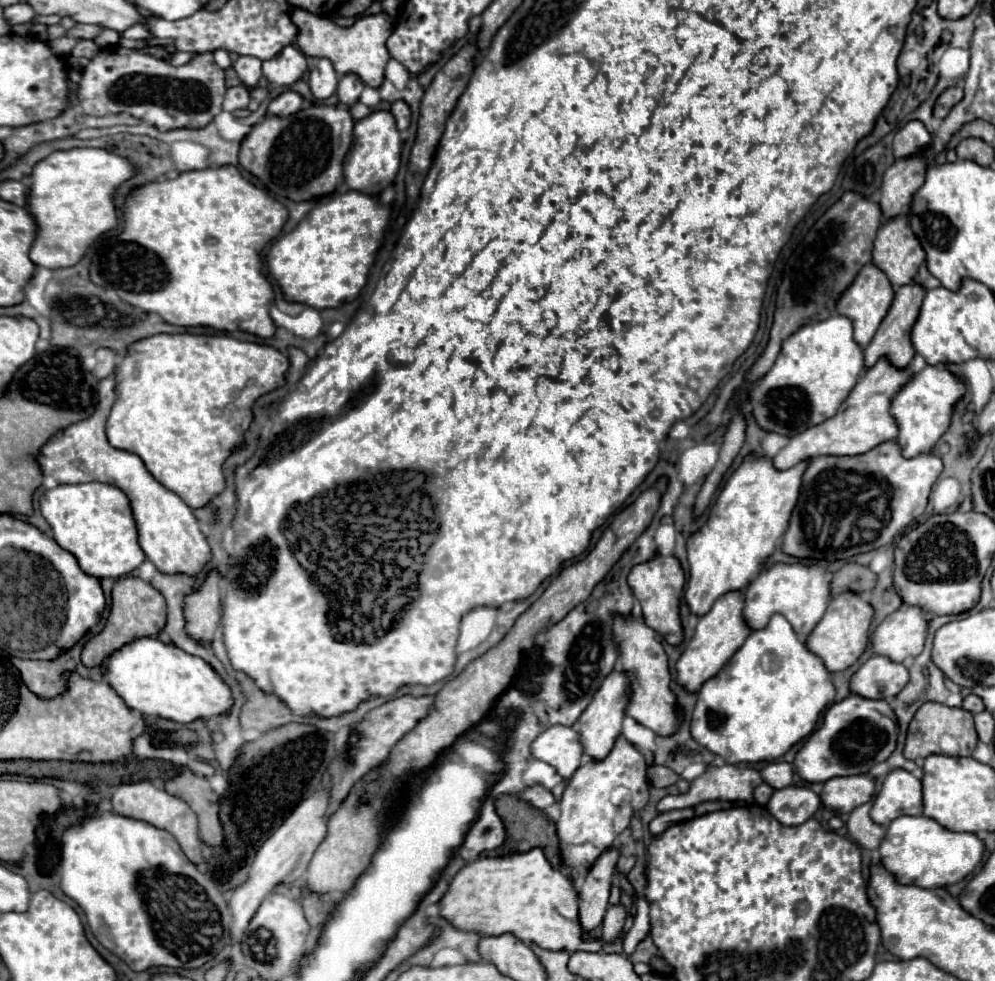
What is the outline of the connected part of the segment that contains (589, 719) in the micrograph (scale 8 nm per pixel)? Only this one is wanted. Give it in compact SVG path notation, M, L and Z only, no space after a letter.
M613 669L603 679L603 683L601 683L599 691L593 695L593 701L589 703L589 707L581 713L581 717L573 725L573 729L577 729L581 733L581 743L589 757L603 759L611 751L617 735L621 733L621 725L623 725L623 717L625 717L629 699L631 699L631 681L629 681L627 673Z

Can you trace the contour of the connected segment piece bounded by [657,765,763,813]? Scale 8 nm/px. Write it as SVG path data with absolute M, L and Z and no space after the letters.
M723 765L723 767L707 767L705 773L701 777L697 777L691 783L689 793L685 795L667 795L657 803L657 809L663 811L673 811L673 809L685 809L685 807L693 807L701 801L713 801L713 799L723 799L723 801L743 801L743 803L753 803L753 791L755 787L759 787L763 783L763 777L757 769L749 767L749 765Z

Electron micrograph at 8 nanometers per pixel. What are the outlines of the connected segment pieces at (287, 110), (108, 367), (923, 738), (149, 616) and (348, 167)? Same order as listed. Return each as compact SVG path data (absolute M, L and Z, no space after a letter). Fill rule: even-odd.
M287 89L285 93L281 93L279 97L275 97L269 103L269 113L271 115L277 115L277 117L289 117L289 115L297 113L303 107L303 101L305 99L297 91Z
M101 347L101 349L97 349L95 357L99 359L99 363L97 363L97 367L95 367L97 377L99 377L99 379L109 377L109 375L115 371L115 365L117 365L117 353L115 353L113 349L109 349L109 347Z
M923 703L919 707L919 711L915 713L911 725L909 725L907 743L905 743L905 757L915 761L919 757L925 759L929 755L941 752L949 756L969 757L975 751L977 741L979 741L979 737L977 737L975 725L973 725L973 715L969 711L965 711L965 709L951 709L951 707L943 705L943 703ZM939 739L941 739L940 749ZM957 741L959 741L959 744Z
M123 577L113 587L113 605L105 623L105 629L95 635L81 653L81 661L85 667L99 667L109 655L119 651L141 637L157 637L167 623L167 607L161 593L157 593L151 585L141 581L139 577Z
M373 111L365 119L355 123L353 145L345 157L343 173L349 189L363 191L369 195L379 195L389 183L393 183L401 163L401 137L395 127L395 117L391 111Z

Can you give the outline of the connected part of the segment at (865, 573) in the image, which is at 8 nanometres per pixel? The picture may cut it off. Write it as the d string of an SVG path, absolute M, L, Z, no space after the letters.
M847 563L843 569L839 569L831 581L831 593L843 593L843 591L855 591L865 593L871 591L877 585L877 575L859 563Z

